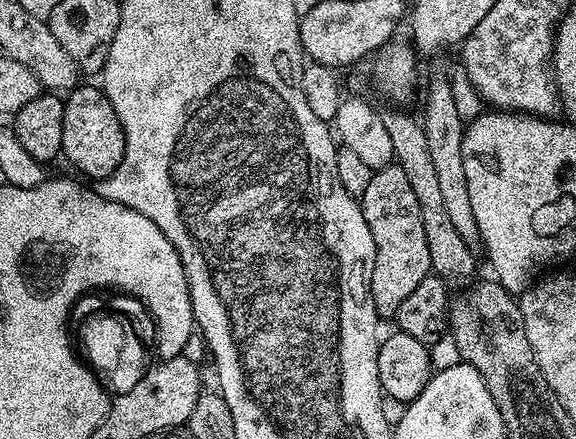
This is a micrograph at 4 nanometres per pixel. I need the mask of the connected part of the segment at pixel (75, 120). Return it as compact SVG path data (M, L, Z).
M84 84L72 89L64 97L63 142L60 155L66 156L82 172L82 177L90 176L85 178L94 182L109 178L119 166L119 162L123 162L125 135L123 126L104 91L100 87L92 88L91 85Z

